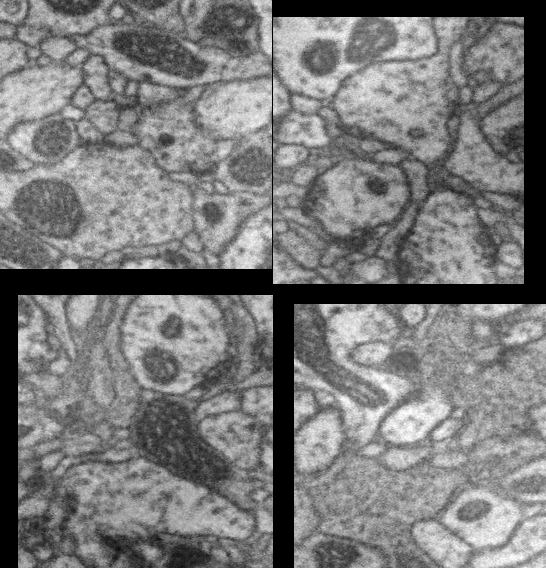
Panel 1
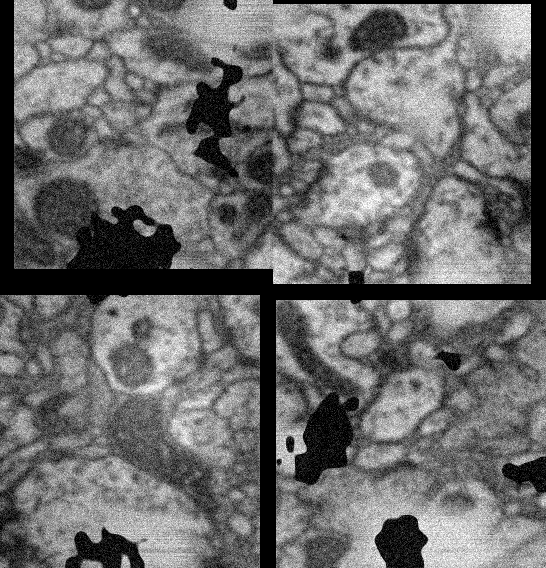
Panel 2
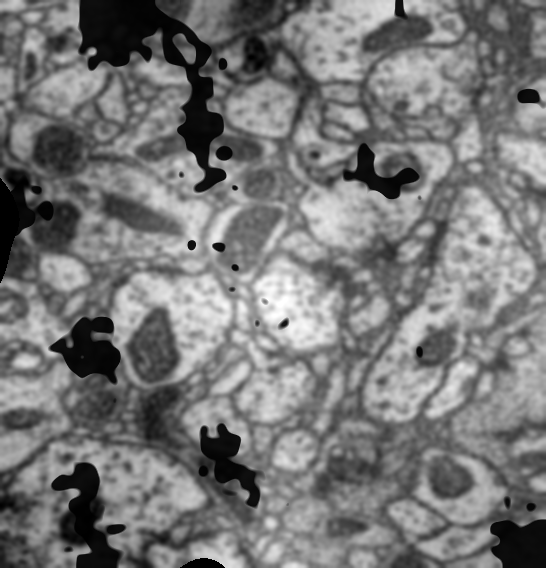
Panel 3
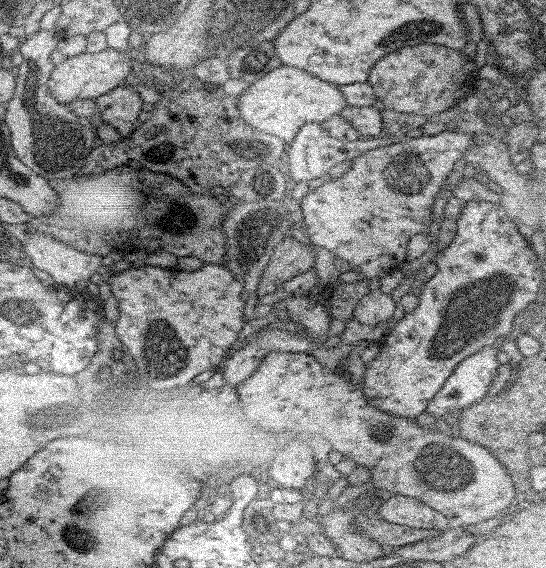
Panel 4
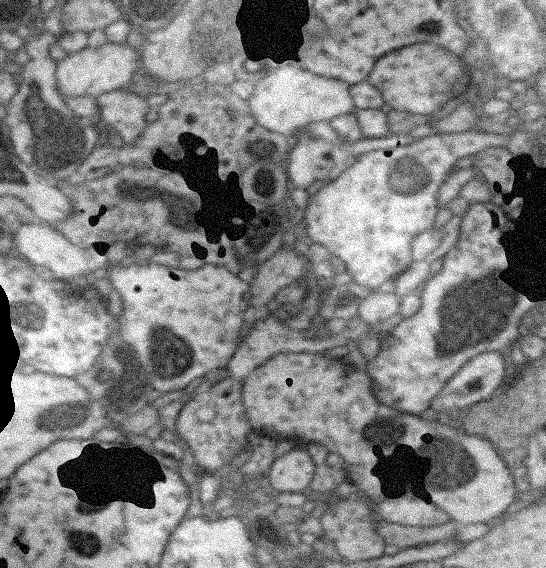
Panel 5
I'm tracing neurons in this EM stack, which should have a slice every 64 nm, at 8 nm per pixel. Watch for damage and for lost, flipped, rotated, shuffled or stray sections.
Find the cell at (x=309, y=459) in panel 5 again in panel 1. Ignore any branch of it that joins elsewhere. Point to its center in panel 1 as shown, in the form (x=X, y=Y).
(x=317, y=443)

